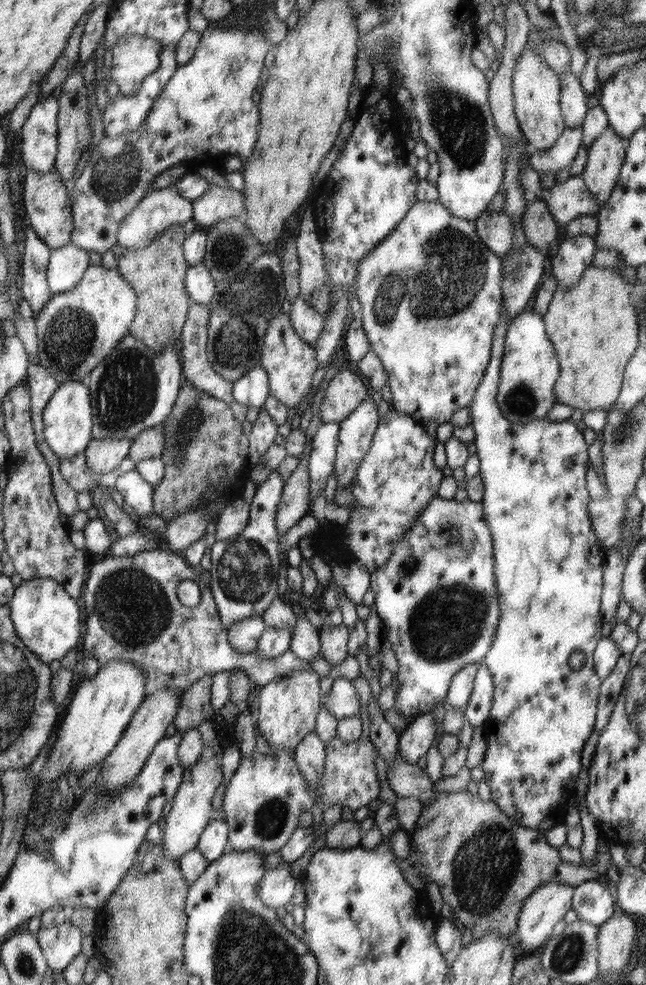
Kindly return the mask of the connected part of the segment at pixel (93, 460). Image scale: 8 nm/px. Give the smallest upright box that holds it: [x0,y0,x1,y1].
[83,438,132,474]

